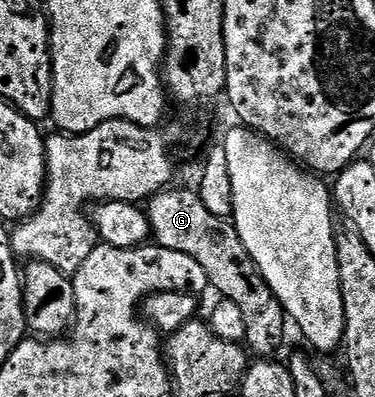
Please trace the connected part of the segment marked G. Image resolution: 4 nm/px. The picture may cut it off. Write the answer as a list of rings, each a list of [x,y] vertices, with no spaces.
[[[164,190],[152,196],[145,208],[154,243],[161,248],[189,254],[189,258],[193,258],[193,262],[205,270],[207,284],[215,287],[222,299],[237,302],[241,319],[245,321],[243,340],[246,351],[255,358],[274,357],[274,352],[283,344],[283,335],[289,329],[289,317],[259,273],[249,250],[245,250],[239,231],[235,229],[234,223],[209,214],[198,191],[171,191]]]

